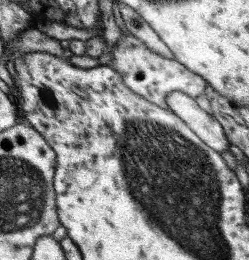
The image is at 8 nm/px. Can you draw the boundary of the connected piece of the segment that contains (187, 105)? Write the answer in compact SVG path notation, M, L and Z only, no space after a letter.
M173 92L165 96L170 112L173 112L209 148L219 154L228 150L229 142L219 122L211 116L210 102L203 93L191 98L183 92Z

